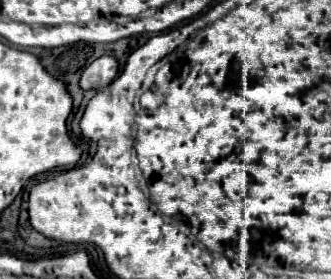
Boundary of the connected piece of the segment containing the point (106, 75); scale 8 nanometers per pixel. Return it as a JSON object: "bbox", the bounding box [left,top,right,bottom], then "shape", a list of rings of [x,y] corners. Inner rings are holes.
{"bbox":[81,57,119,89],"shape":[[[99,57],[95,59],[81,75],[81,89],[101,89],[107,87],[119,73],[119,63],[115,57]]]}

